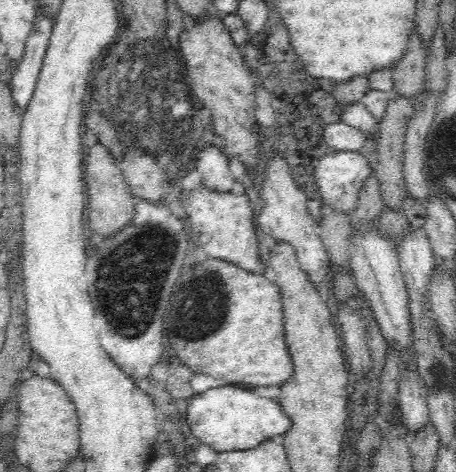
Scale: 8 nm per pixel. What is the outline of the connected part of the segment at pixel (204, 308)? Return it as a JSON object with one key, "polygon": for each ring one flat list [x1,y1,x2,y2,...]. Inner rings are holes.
{"polygon":[[207,255,201,264,197,264,193,276,185,276,177,283,170,302,169,314,163,320,164,336,175,349,179,361,192,371,251,389,279,386,293,374,293,363,283,330,284,313,280,292,269,272,258,274,239,268,228,260]]}

